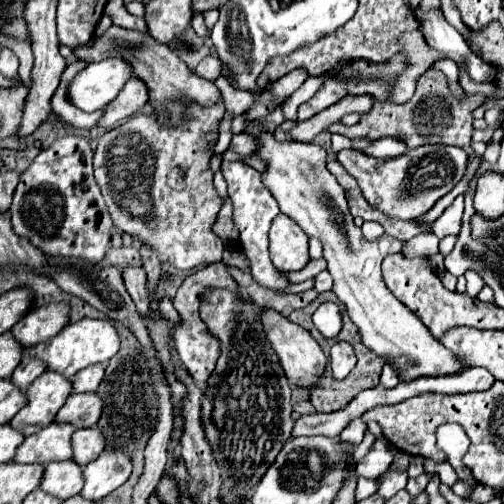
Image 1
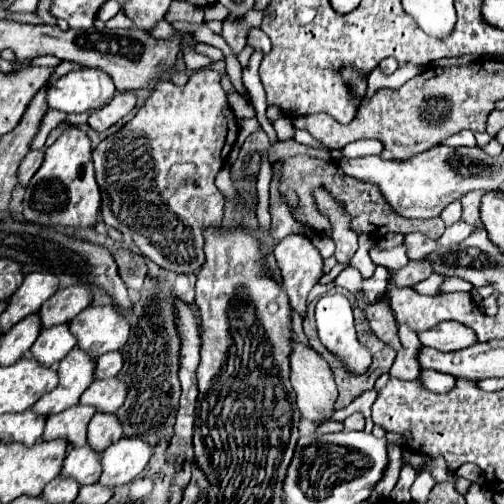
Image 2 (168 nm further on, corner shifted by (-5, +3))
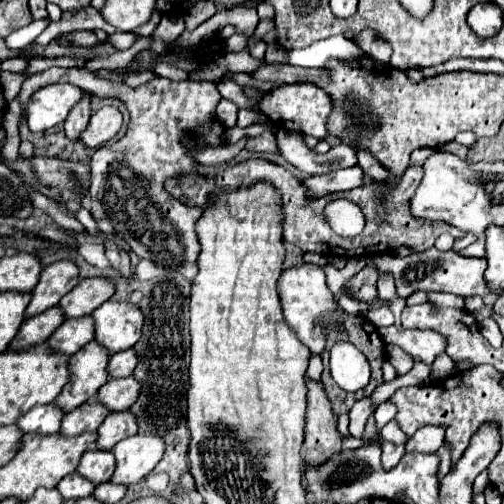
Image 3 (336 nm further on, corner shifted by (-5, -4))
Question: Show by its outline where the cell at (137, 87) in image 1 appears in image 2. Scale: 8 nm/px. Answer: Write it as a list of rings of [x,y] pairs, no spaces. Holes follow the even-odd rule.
[[[120,92],[106,106],[92,112],[88,118],[88,124],[96,132],[102,132],[102,130],[110,128],[112,124],[116,124],[120,118],[124,118],[126,114],[130,114],[136,108],[136,100],[138,98],[134,92]]]

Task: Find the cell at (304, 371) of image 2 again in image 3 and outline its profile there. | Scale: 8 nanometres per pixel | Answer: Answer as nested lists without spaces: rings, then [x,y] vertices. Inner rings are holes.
[[[308,383],[308,407],[304,427],[304,463],[322,465],[342,451],[342,435],[336,429],[336,415],[326,399],[324,385]]]

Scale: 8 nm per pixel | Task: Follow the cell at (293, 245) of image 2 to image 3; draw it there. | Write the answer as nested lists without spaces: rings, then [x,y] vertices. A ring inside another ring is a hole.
[[[298,265],[292,269],[286,269],[278,281],[282,309],[286,323],[296,331],[298,339],[316,355],[322,355],[326,347],[326,331],[324,325],[334,327],[336,331],[342,331],[342,319],[338,317],[338,303],[334,299],[334,293],[326,285],[326,275],[322,267],[318,265]]]

